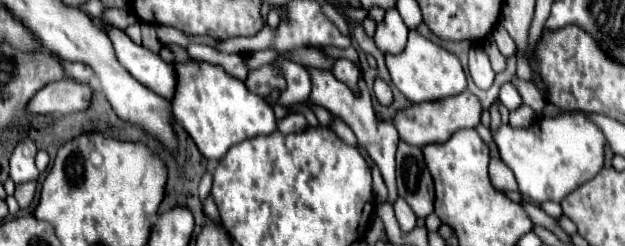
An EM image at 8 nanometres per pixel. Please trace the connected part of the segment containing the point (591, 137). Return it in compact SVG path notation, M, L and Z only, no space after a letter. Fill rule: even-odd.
M566 112L556 118L540 118L528 128L512 128L502 124L492 136L502 162L514 172L522 198L542 204L546 200L560 202L568 192L592 180L604 164L606 138L600 128L582 112Z

